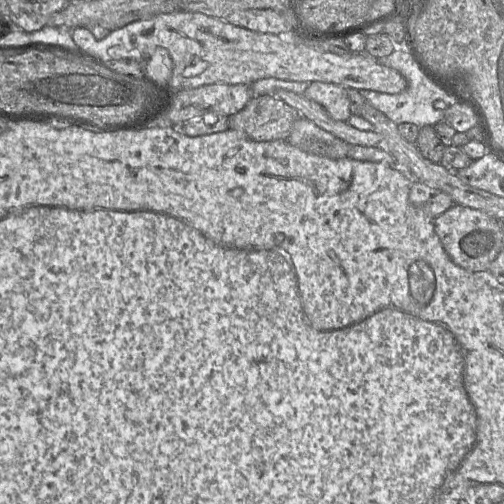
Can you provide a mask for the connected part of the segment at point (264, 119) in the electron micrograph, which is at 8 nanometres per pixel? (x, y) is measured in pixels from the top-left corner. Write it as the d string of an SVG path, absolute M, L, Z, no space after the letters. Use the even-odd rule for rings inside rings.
M272 95L254 96L238 113L229 117L229 128L242 132L254 141L287 139L299 112Z

